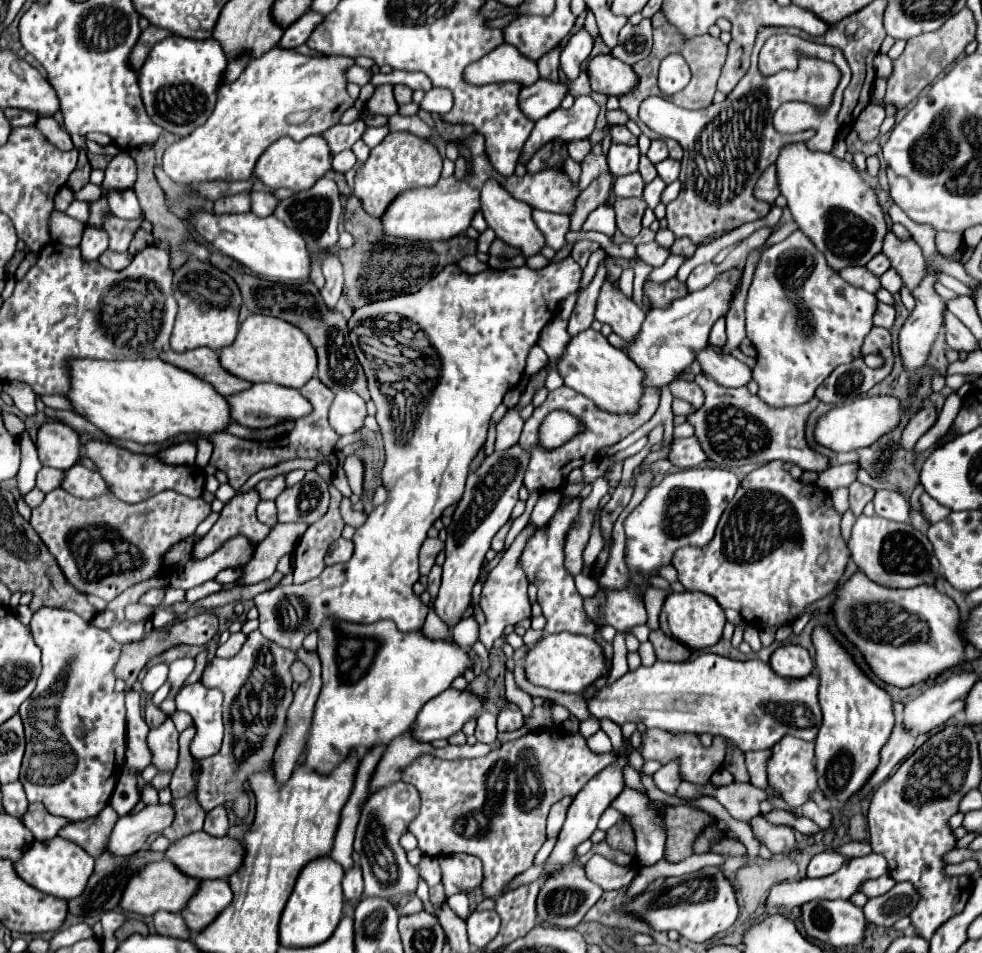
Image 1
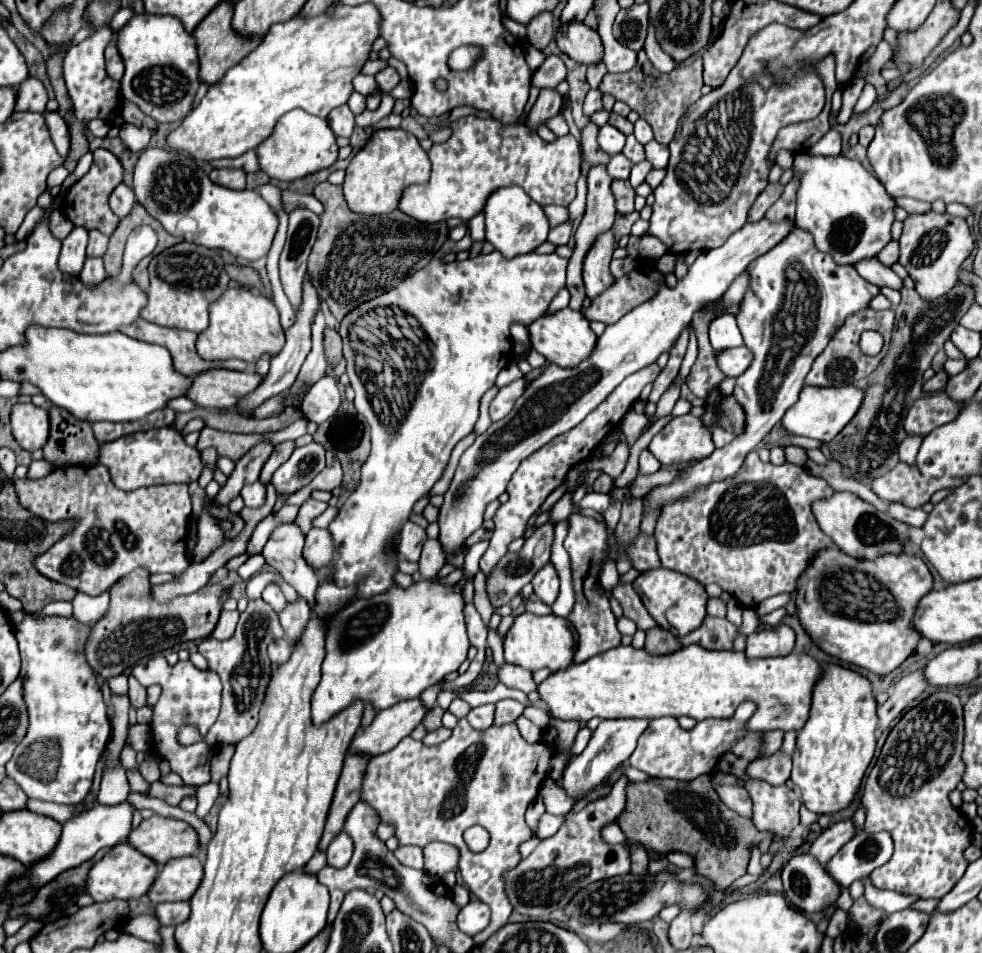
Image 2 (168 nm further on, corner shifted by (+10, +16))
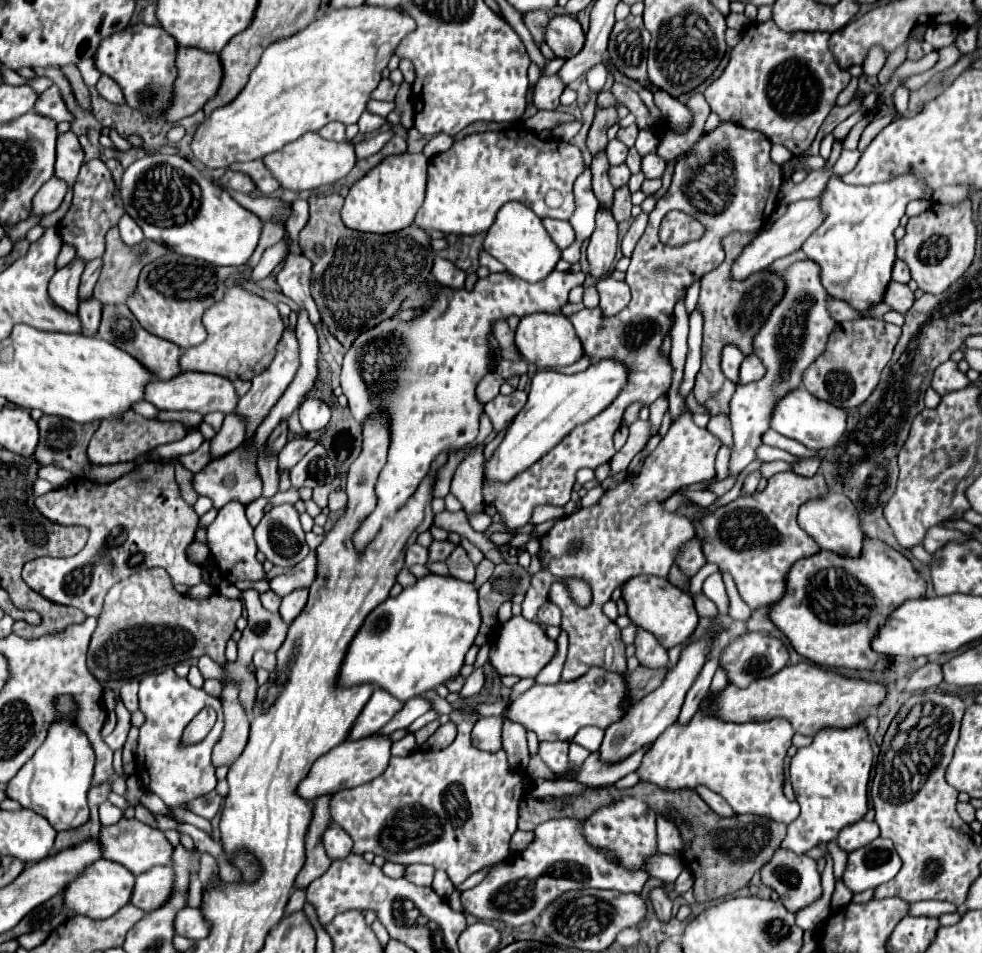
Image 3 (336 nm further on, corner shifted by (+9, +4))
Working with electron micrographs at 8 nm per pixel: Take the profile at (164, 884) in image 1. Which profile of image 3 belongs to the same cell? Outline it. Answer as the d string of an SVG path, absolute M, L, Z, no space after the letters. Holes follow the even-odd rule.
M102 858L96 864L92 864L92 868L84 870L76 880L72 880L68 884L68 888L64 890L64 902L66 902L66 908L70 908L78 914L84 914L88 918L94 918L94 920L110 918L120 908L130 904L132 884L134 884L132 872L128 872L122 864Z

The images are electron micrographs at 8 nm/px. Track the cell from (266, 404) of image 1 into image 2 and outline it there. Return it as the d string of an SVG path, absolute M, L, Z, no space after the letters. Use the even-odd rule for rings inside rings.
M209 368L191 380L185 396L201 408L233 408L259 380L261 376L255 376L255 372Z

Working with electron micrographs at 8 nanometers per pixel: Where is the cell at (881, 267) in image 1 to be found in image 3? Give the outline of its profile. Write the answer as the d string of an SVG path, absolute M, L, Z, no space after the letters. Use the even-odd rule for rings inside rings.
M896 260L896 262L894 262L894 268L892 268L892 280L902 282L902 284L908 284L908 280L910 280L908 264L904 264L902 260Z

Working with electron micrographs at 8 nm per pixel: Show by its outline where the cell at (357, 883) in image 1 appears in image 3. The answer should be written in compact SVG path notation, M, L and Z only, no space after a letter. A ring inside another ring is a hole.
M332 824L324 836L324 846L326 846L326 852L332 860L344 860L350 852L352 852L352 838L338 826L338 824Z

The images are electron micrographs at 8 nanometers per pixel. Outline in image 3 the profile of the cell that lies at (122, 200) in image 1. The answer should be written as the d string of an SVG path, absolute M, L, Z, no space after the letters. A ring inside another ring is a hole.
M124 214L122 218L120 218L120 224L118 224L118 228L120 228L120 236L122 236L122 240L126 242L126 244L138 244L142 238L144 238L144 234L140 232L140 226L128 216L128 214Z

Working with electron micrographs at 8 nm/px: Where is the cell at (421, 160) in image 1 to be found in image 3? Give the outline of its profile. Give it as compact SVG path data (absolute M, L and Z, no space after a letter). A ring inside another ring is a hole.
M392 154L364 174L348 192L342 206L342 222L360 232L398 232L414 222L414 216L424 202L428 158L424 154Z

